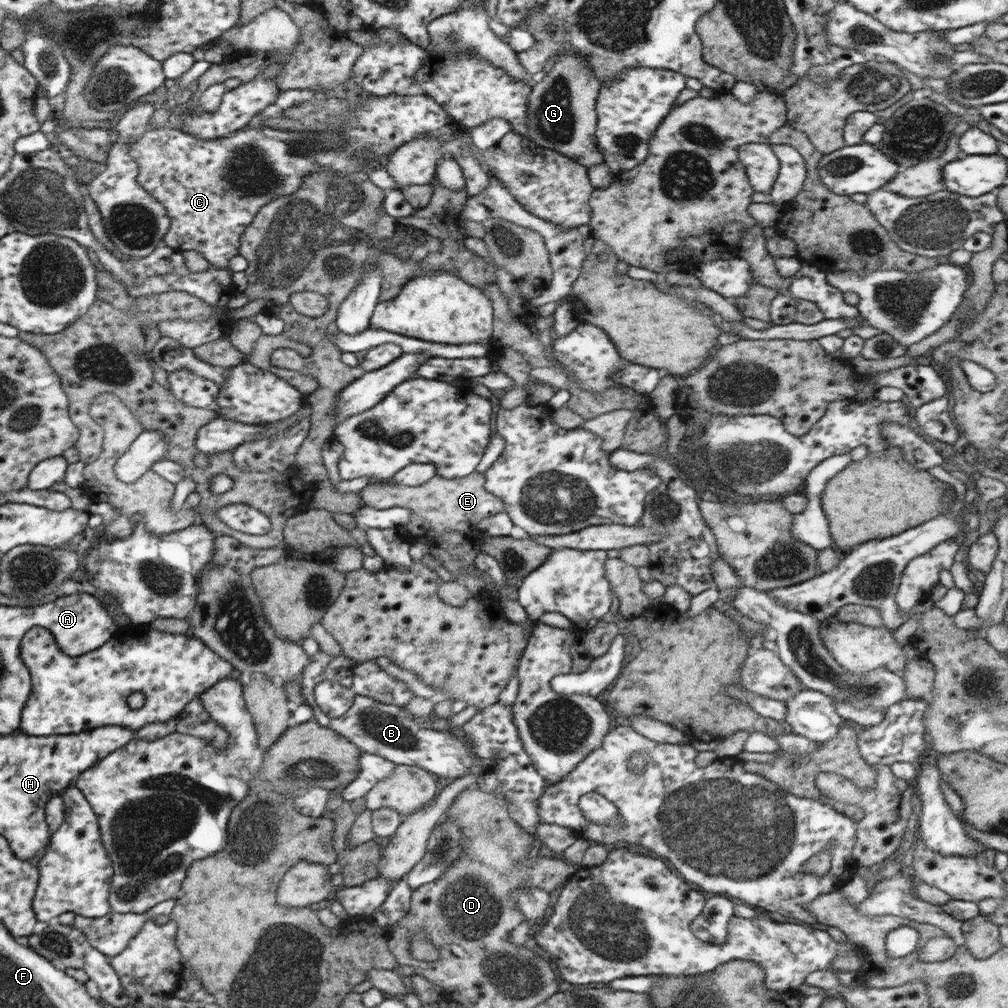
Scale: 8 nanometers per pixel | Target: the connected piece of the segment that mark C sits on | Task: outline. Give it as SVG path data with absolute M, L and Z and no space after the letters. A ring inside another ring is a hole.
M428 94L422 95L370 95L367 99L363 101L361 105L353 105L360 106L354 109L356 117L352 120L351 125L345 128L344 132L341 135L337 133L333 133L328 131L323 134L311 133L298 133L298 131L279 131L272 130L266 127L261 128L252 128L247 129L244 128L242 130L236 131L234 134L224 138L216 138L214 140L201 140L200 138L195 138L178 128L176 128L173 124L165 125L163 128L153 129L152 132L147 132L147 134L139 139L136 143L133 143L129 147L129 154L135 158L137 163L139 164L139 184L142 185L147 192L151 193L153 197L160 200L160 203L164 204L164 207L167 208L168 217L171 220L171 228L164 236L165 244L169 248L172 248L174 251L189 251L195 250L198 253L202 253L204 258L208 261L209 265L214 265L216 268L229 268L230 261L235 259L236 256L239 256L239 248L240 248L240 238L248 224L254 220L256 214L260 210L262 210L263 206L266 203L280 197L280 196L288 196L293 194L296 190L299 190L299 187L302 185L303 178L309 176L309 174L318 174L319 172L336 172L337 174L342 174L343 176L350 174L351 172L360 172L359 169L366 161L369 159L374 159L374 157L378 157L380 155L386 156L390 154L391 150L396 150L402 144L413 140L416 136L420 134L427 134L427 136L433 136L433 138L437 138L437 140L441 140L441 142L449 142L449 140L453 140L453 134L455 134L455 130L457 130L456 126L454 126L454 120L446 113L432 97ZM366 149L369 149L372 154L368 154L368 156L364 156Z

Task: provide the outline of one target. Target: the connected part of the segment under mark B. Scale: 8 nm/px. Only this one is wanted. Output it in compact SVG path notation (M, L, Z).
M322 648L309 658L309 664L302 671L302 676L298 681L302 684L301 693L306 704L313 708L315 722L320 724L320 727L328 728L339 736L348 738L364 753L376 754L396 765L405 764L410 767L418 767L435 776L450 778L450 781L468 775L468 770L476 769L474 783L476 788L488 791L488 793L502 793L506 799L514 795L512 817L514 822L517 822L534 838L530 853L526 857L526 862L530 866L534 866L538 862L538 854L544 846L540 837L534 833L536 826L540 824L540 815L536 811L537 799L534 797L544 794L548 782L538 774L530 755L524 751L522 740L518 735L518 728L514 723L512 707L494 703L482 711L478 711L462 726L465 733L463 738L452 736L446 731L438 732L438 730L430 730L430 728L420 728L414 722L414 715L403 707L384 704L372 697L358 694L354 695L352 706L341 717L328 717L315 700L316 684L324 680L334 680L350 687L353 683L352 672L357 665L355 661L344 655L331 656Z

